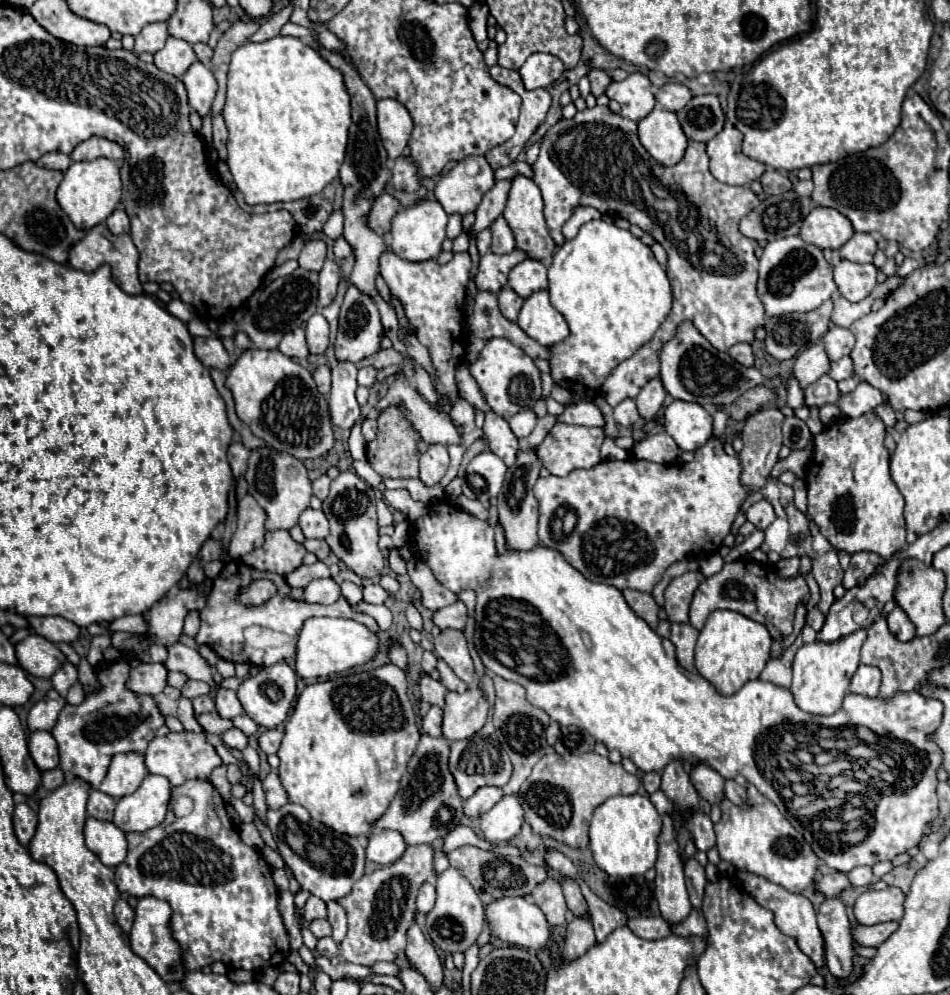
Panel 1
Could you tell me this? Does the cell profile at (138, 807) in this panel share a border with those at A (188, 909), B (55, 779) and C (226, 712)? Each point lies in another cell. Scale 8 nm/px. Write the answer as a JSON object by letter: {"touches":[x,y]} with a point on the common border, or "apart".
{"A":{"touches":[161,822]},"B":"apart","C":"apart"}

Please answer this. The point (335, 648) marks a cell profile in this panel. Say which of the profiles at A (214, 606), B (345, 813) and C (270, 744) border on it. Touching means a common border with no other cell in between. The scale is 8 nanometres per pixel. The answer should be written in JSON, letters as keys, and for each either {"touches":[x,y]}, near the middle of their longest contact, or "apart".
{"A":{"touches":[330,617]},"B":{"touches":[330,676]},"C":"apart"}

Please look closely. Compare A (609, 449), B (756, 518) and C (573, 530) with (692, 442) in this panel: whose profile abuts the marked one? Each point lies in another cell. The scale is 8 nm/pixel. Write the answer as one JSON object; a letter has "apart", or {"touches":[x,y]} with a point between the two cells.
{"A":"apart","B":"apart","C":{"touches":[704,443]}}

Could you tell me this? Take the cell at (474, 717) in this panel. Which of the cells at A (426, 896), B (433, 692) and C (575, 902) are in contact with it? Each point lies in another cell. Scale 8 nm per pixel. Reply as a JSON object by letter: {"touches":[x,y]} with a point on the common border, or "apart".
{"A":"apart","B":{"touches":[444,699]},"C":"apart"}

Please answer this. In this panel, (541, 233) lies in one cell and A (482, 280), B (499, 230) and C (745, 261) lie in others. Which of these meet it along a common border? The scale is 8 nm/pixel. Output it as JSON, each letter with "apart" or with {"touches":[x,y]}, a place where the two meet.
{"A":{"touches":[523,250]},"B":{"touches":[510,230]},"C":{"touches":[543,210]}}

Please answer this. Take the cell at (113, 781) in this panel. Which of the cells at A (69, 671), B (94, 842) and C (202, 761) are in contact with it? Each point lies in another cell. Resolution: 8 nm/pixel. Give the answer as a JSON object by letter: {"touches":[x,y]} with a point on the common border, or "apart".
{"A":"apart","B":"apart","C":{"touches":[145,764]}}

